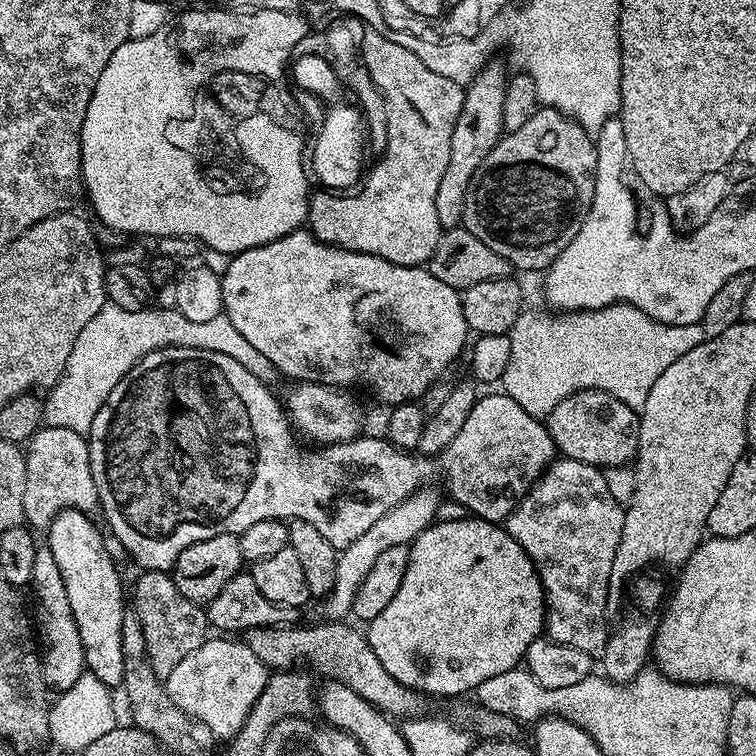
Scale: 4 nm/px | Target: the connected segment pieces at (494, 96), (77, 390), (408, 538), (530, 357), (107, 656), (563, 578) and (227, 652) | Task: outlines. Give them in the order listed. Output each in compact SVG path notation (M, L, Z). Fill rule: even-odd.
M485 66L473 78L472 83L467 85L462 114L458 114L458 122L450 138L450 162L446 162L442 183L438 186L438 195L434 197L434 207L441 229L459 228L464 223L466 190L470 186L470 178L474 178L474 170L482 166L486 154L494 150L504 132L503 102L506 99L508 82L509 77L502 69Z
M105 303L104 308L98 310L98 314L94 314L94 318L90 318L90 322L86 322L82 334L78 334L78 339L74 342L74 350L70 350L70 358L66 358L66 366L56 385L47 389L43 423L50 428L74 430L81 434L88 433L94 422L94 414L98 414L98 410L102 410L106 398L110 398L110 390L114 390L114 386L118 386L118 382L122 382L122 378L126 378L128 371L146 354L159 348L173 348L174 346L214 350L214 354L226 354L226 358L234 358L234 362L242 362L242 366L246 366L246 370L250 370L250 374L254 374L259 380L265 382L271 381L271 376L274 376L273 366L266 358L266 354L260 353L255 346L250 346L250 342L246 342L246 338L242 338L242 333L234 327L234 322L230 322L228 316L222 314L218 318L209 318L206 322L193 322L175 307L164 309L149 306L138 310L126 310L117 304Z
M427 487L417 488L416 493L406 497L401 504L394 506L378 522L374 522L365 532L354 537L350 546L346 546L336 557L336 578L329 596L323 597L323 619L328 622L340 622L351 613L354 598L358 594L358 586L362 586L362 578L370 574L370 566L378 560L382 550L390 546L411 545L437 519L436 511L440 508L440 496L436 492L427 492ZM345 615L345 616L344 616Z
M607 304L604 308L561 311L559 314L548 312L521 312L518 322L514 322L512 331L507 335L508 365L502 377L503 395L518 402L526 414L537 418L547 418L554 406L562 402L562 398L570 398L570 394L591 388L610 393L614 398L626 402L626 406L633 410L642 410L658 377L673 362L678 362L682 354L690 354L694 346L706 339L703 323L686 326L663 324L632 304Z
M64 508L53 518L46 529L46 546L50 554L54 554L54 562L58 562L58 570L62 574L62 582L66 586L66 598L70 598L70 610L74 613L74 622L78 626L78 638L82 638L84 651L84 667L93 672L109 689L116 690L124 683L124 655L122 654L122 626L126 611L126 588L120 581L120 572L104 545L104 536L96 529L93 517L81 512L79 508Z
M567 458L553 460L506 521L508 533L523 546L532 559L544 587L547 639L593 654L603 649L610 635L610 570L614 570L614 554L618 554L618 542L622 538L624 525L624 508L616 501L607 478L600 472L603 471L594 464Z
M209 638L198 650L186 654L166 677L174 706L198 722L206 722L221 741L231 741L242 730L252 707L264 692L270 670L240 638Z

